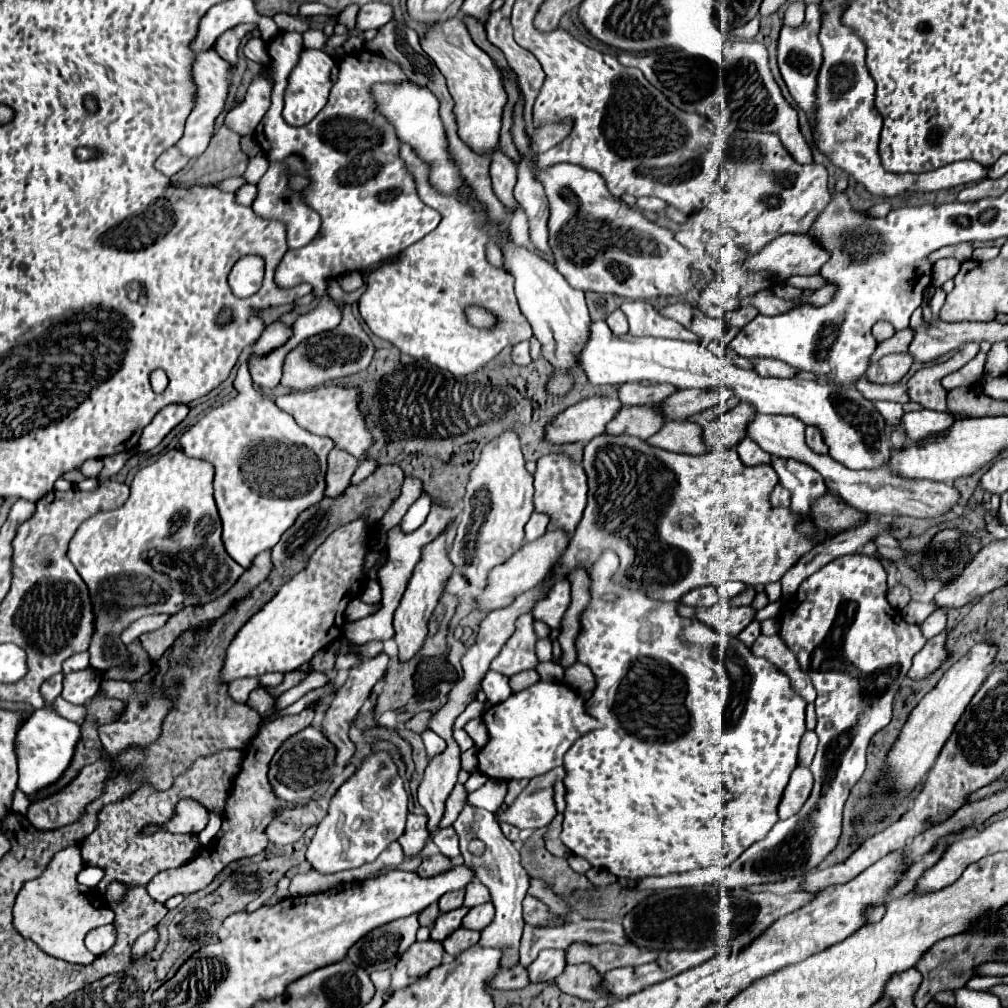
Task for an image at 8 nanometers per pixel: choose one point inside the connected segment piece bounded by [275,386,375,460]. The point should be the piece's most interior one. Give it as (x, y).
(333, 411)

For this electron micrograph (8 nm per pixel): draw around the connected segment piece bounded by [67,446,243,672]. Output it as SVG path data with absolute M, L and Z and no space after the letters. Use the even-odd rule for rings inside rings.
M177 446L135 474L135 478L131 482L131 496L127 498L127 502L121 508L117 508L113 512L99 512L95 516L91 516L75 532L67 554L69 554L69 560L73 562L73 566L79 570L85 584L89 586L91 600L93 600L93 612L97 616L97 620L95 620L97 628L95 628L95 634L93 634L93 640L89 646L91 666L95 670L105 672L109 668L121 668L131 662L131 654L125 650L123 642L119 640L119 634L133 620L147 616L147 614L175 614L183 606L197 606L197 604L211 602L217 596L225 594L235 584L233 580L243 574L243 568L237 566L229 558L229 554L225 552L225 548L221 544L221 520L219 520L217 506L213 500L213 476L215 476L215 468L211 468L207 460L199 460L199 458L195 460L195 458L187 456L181 446ZM201 546L211 546L213 554L221 554L221 562L225 562L225 574L223 574L225 580L215 590L205 594L205 598L185 594L183 584L179 580L171 580L167 576L167 572L161 572L151 564L151 562L163 562L165 554L179 554L179 552L185 552L187 548L199 550Z

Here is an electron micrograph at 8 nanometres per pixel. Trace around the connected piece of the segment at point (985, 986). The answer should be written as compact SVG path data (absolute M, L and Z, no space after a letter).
M974 976L967 982L966 987L971 990L986 991L996 984L1003 984L1003 976Z

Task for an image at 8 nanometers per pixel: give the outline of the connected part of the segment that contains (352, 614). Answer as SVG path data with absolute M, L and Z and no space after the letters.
M355 598L355 600L351 600L347 605L345 618L348 622L353 622L365 618L365 616L375 614L379 608L381 608L381 604L367 604L367 602Z

